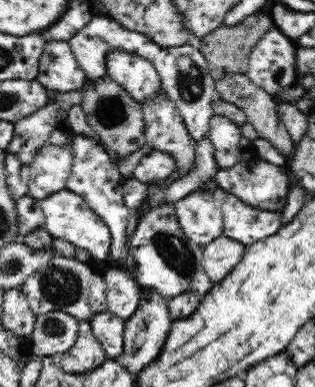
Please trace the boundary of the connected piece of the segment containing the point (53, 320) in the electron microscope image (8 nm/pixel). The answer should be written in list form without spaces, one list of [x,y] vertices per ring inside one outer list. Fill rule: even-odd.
[[[60,310],[37,315],[28,339],[32,355],[44,357],[68,351],[78,337],[79,322],[78,318]]]

